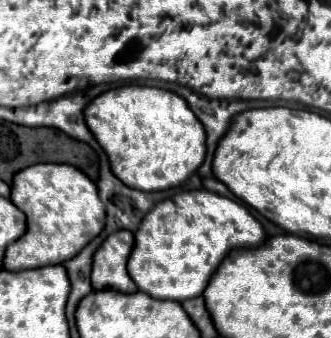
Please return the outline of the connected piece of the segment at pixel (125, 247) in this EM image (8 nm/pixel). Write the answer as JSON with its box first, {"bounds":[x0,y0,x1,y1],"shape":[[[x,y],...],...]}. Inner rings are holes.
{"bounds":[90,230,136,292],"shape":[[[118,230],[104,238],[100,248],[94,252],[92,260],[90,280],[94,290],[104,290],[104,288],[114,288],[122,292],[136,290],[126,270],[132,246],[134,246],[134,234],[128,230]]]}

